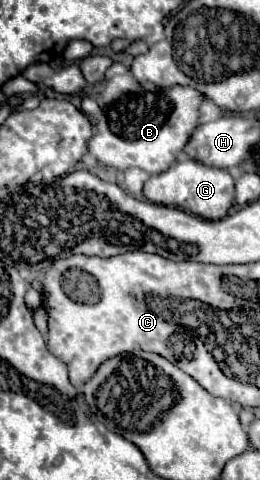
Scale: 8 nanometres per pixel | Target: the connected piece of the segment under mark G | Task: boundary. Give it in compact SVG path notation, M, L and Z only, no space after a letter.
M193 158L179 160L167 172L151 176L143 186L143 194L147 200L163 206L175 206L207 220L219 220L227 216L227 210L233 204L233 192L235 192L235 182L227 170L205 166Z

